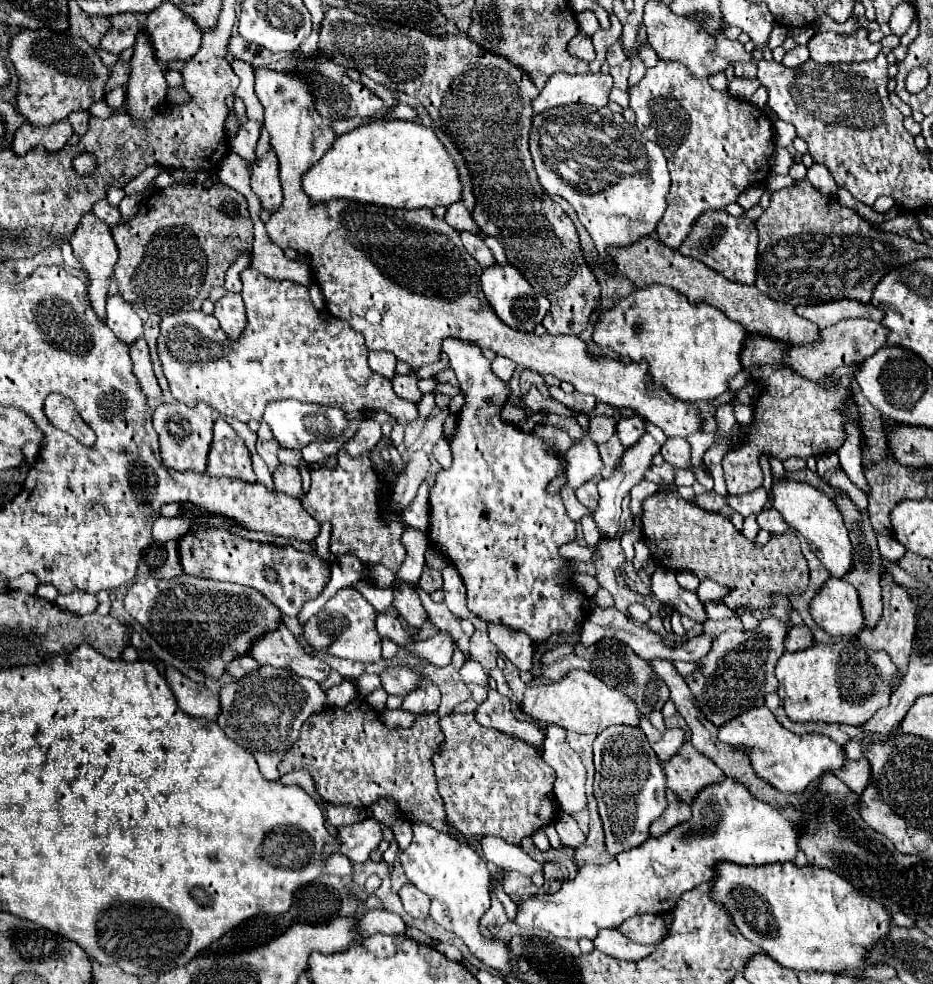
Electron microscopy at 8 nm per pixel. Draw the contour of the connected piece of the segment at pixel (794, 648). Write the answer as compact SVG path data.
M791 626L785 636L785 652L799 652L813 644L813 634L807 626Z

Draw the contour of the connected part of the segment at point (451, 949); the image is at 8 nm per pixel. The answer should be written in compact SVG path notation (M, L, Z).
M435 942L435 946L433 946L437 952L441 952L445 958L449 958L449 960L453 960L453 962L461 962L461 950L459 948L455 948L455 946L451 946L451 944L443 944L443 942Z

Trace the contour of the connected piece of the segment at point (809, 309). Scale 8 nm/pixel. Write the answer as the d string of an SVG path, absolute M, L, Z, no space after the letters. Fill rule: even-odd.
M837 300L829 304L809 304L797 306L795 312L815 322L819 328L827 328L829 324L837 324L847 318L869 318L879 322L883 318L881 308L873 308L871 304L857 304L855 300Z

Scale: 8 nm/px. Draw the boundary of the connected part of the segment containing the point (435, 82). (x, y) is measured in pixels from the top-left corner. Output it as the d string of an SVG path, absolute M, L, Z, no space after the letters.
M327 8L319 30L319 50L333 62L363 72L367 78L383 84L393 92L405 92L415 96L429 112L435 126L439 126L461 152L473 184L475 208L473 220L487 236L493 236L505 248L509 264L521 270L523 278L551 302L543 326L549 334L581 334L589 316L599 304L599 282L591 268L583 260L579 234L571 218L559 204L543 192L537 182L537 172L529 154L529 130L533 118L533 100L539 90L519 68L513 68L509 60L485 52L481 46L467 40L463 34L433 38L415 28L389 24L387 20L369 18L349 8Z

